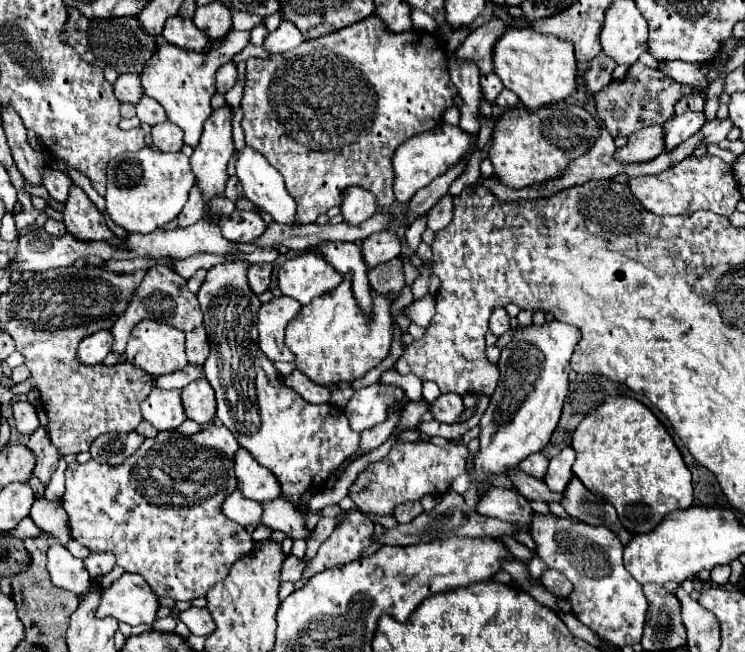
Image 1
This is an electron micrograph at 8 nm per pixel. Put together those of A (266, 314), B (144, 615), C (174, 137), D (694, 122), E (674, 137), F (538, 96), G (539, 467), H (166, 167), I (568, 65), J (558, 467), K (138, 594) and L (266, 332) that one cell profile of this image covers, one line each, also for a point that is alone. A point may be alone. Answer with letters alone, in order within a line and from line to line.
A L
B K
C
D E
F I
G
H
J

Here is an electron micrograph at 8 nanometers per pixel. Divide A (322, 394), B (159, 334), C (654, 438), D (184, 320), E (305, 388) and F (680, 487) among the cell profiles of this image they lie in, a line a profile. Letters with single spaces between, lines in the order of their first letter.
A E
B
C F
D

